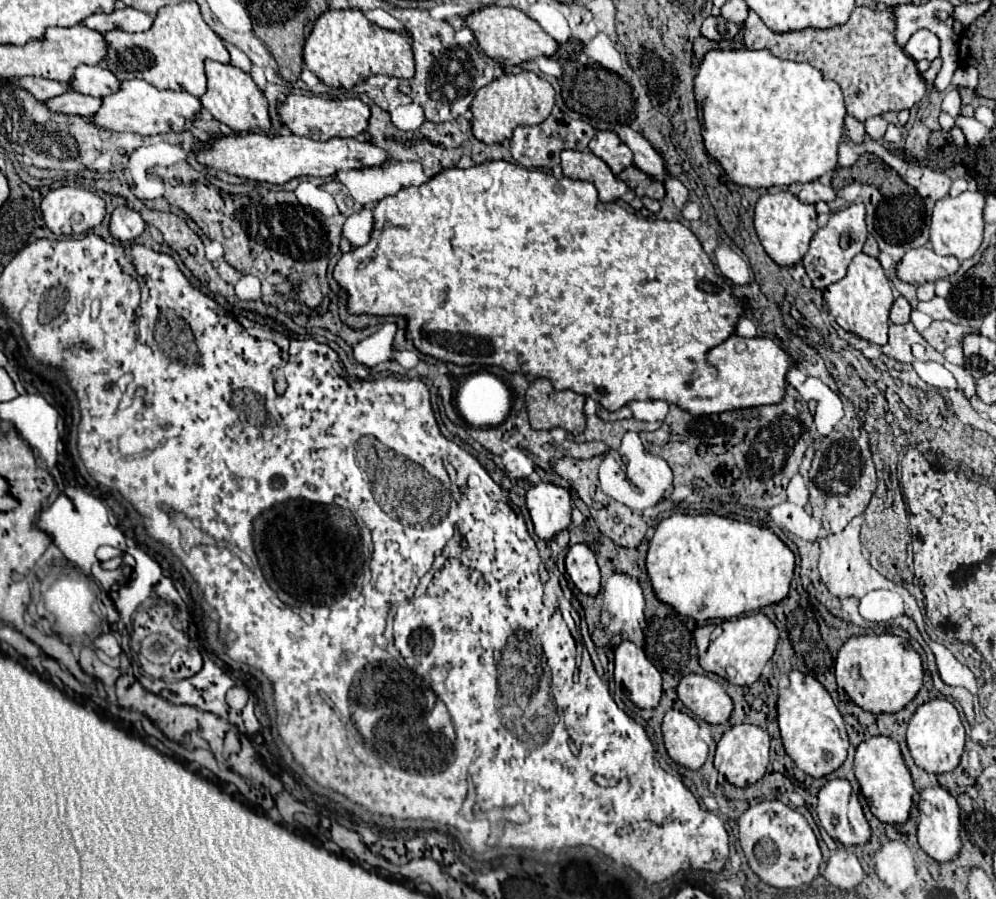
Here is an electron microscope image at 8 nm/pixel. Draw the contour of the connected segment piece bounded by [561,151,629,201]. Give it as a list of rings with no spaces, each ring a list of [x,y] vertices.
[[[563,151],[561,167],[569,179],[593,181],[601,201],[617,201],[629,191],[629,185],[617,179],[609,165],[591,151]]]

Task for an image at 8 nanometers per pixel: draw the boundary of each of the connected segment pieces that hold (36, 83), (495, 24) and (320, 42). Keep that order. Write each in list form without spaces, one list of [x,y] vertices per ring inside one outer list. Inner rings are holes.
[[[39,77],[19,79],[19,85],[27,91],[31,91],[39,101],[49,101],[53,97],[59,97],[59,95],[71,91],[69,83],[55,83],[51,79],[39,79]]]
[[[487,5],[481,11],[467,17],[467,27],[473,29],[479,47],[491,57],[497,59],[503,65],[521,65],[525,61],[531,61],[535,57],[551,57],[559,43],[541,29],[541,25],[525,15],[521,9],[515,7],[499,7],[499,5]]]
[[[327,9],[313,25],[303,49],[303,61],[325,85],[353,87],[371,75],[389,75],[411,79],[415,75],[411,33],[389,31],[371,23],[359,9]]]

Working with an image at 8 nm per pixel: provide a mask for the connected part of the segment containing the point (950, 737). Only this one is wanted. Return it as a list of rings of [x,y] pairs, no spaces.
[[[931,699],[917,707],[907,727],[907,745],[915,765],[925,769],[927,773],[947,773],[959,765],[963,745],[965,745],[965,729],[961,725],[959,713],[947,699]]]

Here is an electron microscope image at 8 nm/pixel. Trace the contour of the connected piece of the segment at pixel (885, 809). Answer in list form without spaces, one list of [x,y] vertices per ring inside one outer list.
[[[875,735],[865,739],[855,751],[853,763],[855,777],[861,785],[861,793],[865,795],[871,813],[883,823],[905,823],[913,803],[913,781],[911,773],[903,763],[903,755],[899,751],[899,743],[885,735]]]

